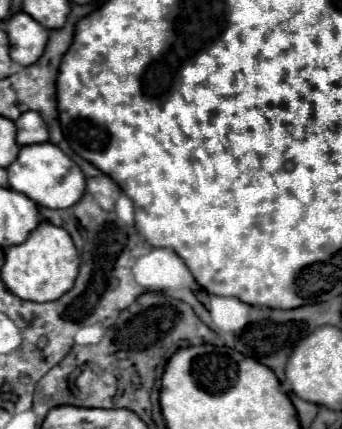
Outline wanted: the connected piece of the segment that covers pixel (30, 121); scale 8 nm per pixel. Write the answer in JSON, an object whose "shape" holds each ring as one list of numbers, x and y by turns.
{"shape":[[24,112,16,120,16,130,18,130,16,142,20,146,48,142,48,128,46,128,46,124,38,112]]}

